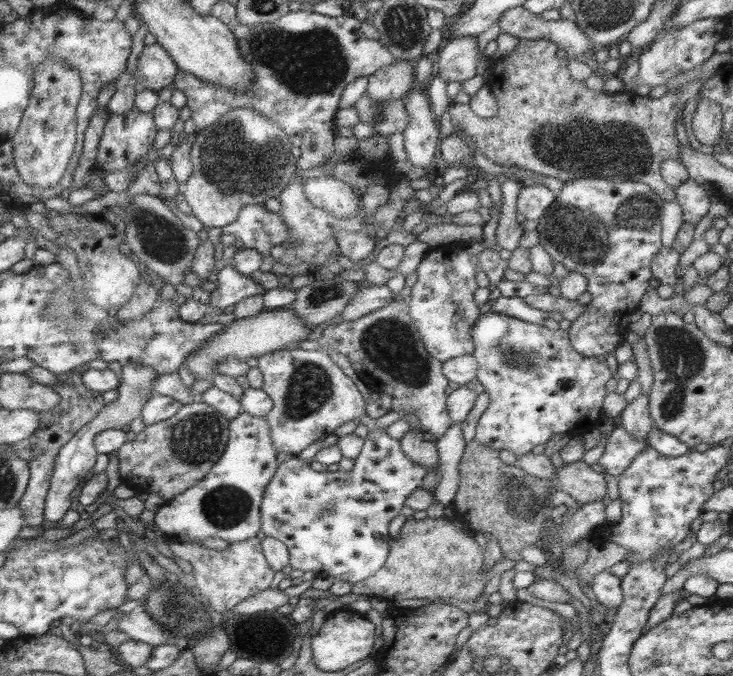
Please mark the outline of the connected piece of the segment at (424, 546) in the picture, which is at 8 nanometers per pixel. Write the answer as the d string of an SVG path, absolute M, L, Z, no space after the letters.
M446 516L411 519L405 521L397 537L389 541L383 566L373 576L353 584L351 594L380 597L389 603L407 601L407 598L426 598L429 602L457 598L473 602L489 578L499 576L516 564L502 556L490 568L482 568L482 556L473 534L462 529L453 519Z

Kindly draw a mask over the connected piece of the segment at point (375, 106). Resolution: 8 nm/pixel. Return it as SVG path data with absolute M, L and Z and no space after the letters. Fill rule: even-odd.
M363 94L352 107L359 122L371 126L381 136L402 133L409 122L403 99L375 102Z

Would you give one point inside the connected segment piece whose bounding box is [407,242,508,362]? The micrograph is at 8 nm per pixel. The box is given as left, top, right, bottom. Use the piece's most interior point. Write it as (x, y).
(441, 305)

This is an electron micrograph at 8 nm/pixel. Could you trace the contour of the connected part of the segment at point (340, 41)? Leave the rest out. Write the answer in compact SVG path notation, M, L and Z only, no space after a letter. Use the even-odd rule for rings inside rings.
M303 10L289 11L271 22L248 25L238 21L230 31L235 37L239 56L250 64L253 73L253 80L246 91L232 91L218 84L208 83L181 69L174 74L172 84L186 96L185 106L191 111L190 118L195 125L195 132L217 122L219 117L231 109L252 108L255 112L267 116L271 124L277 124L289 138L292 147L299 149L300 156L296 158L297 170L320 168L334 152L334 117L345 86L355 78L369 76L395 60L379 41L371 40L362 33L361 23L348 12L338 17L329 17Z

